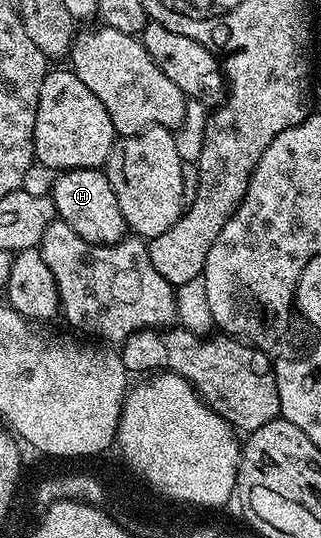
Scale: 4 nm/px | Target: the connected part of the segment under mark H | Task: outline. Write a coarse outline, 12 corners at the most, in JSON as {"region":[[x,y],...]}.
{"region":[[96,167],[61,172],[57,218],[84,241],[127,238],[110,176]]}

